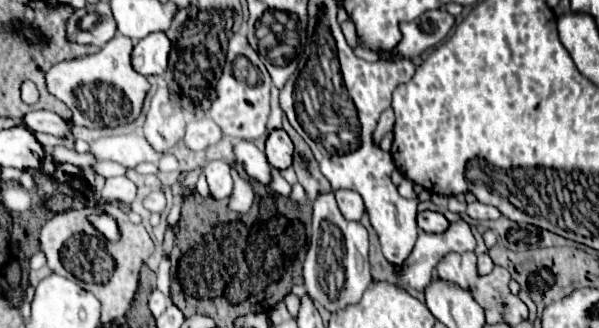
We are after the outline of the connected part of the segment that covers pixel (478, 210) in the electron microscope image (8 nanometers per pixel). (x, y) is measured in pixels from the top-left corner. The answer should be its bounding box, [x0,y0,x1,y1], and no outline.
[466,202,500,220]

